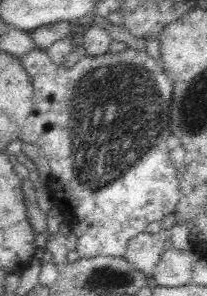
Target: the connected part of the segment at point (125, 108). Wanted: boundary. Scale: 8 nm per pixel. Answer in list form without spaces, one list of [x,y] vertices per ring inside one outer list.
[[[126,48],[120,53],[108,51],[102,55],[85,55],[74,67],[66,69],[64,65],[56,65],[50,60],[48,53],[44,50],[34,49],[21,58],[24,70],[28,72],[31,83],[34,87],[34,96],[30,113],[24,126],[21,128],[16,139],[26,143],[38,145],[41,154],[47,159],[54,179],[52,185],[56,187],[56,193],[52,195],[52,203],[57,206],[65,219],[67,226],[70,226],[72,236],[77,238],[77,252],[81,258],[108,256],[125,257],[128,241],[138,233],[144,231],[145,227],[153,221],[161,221],[168,214],[173,214],[176,204],[180,200],[180,187],[176,166],[170,160],[170,149],[166,144],[168,137],[172,135],[170,128],[170,105],[172,105],[173,81],[163,71],[162,65],[150,57],[146,51],[138,51]]]

